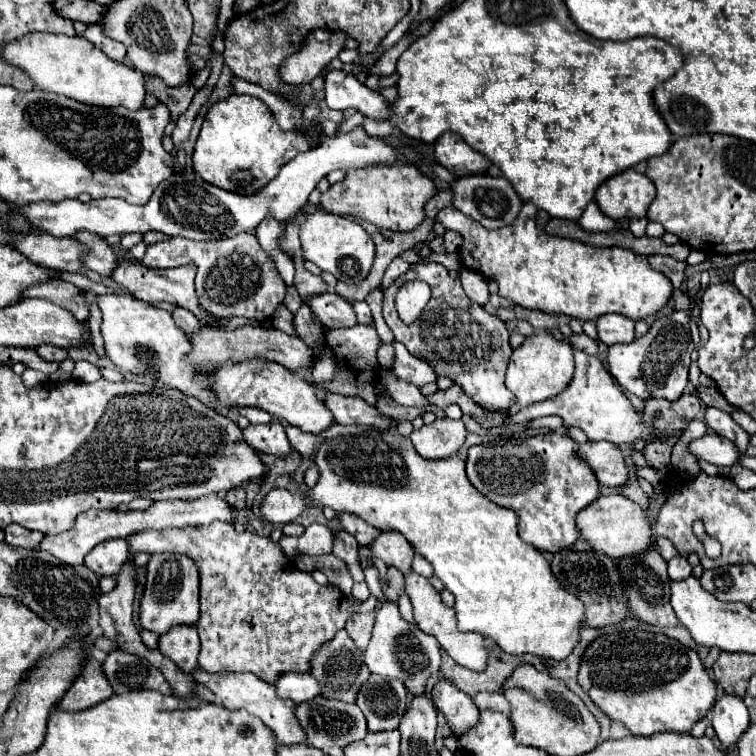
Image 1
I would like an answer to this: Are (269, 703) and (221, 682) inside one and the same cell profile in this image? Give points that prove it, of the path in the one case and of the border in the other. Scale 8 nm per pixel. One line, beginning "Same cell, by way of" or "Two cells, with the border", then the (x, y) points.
Same cell, by way of (246, 693)

